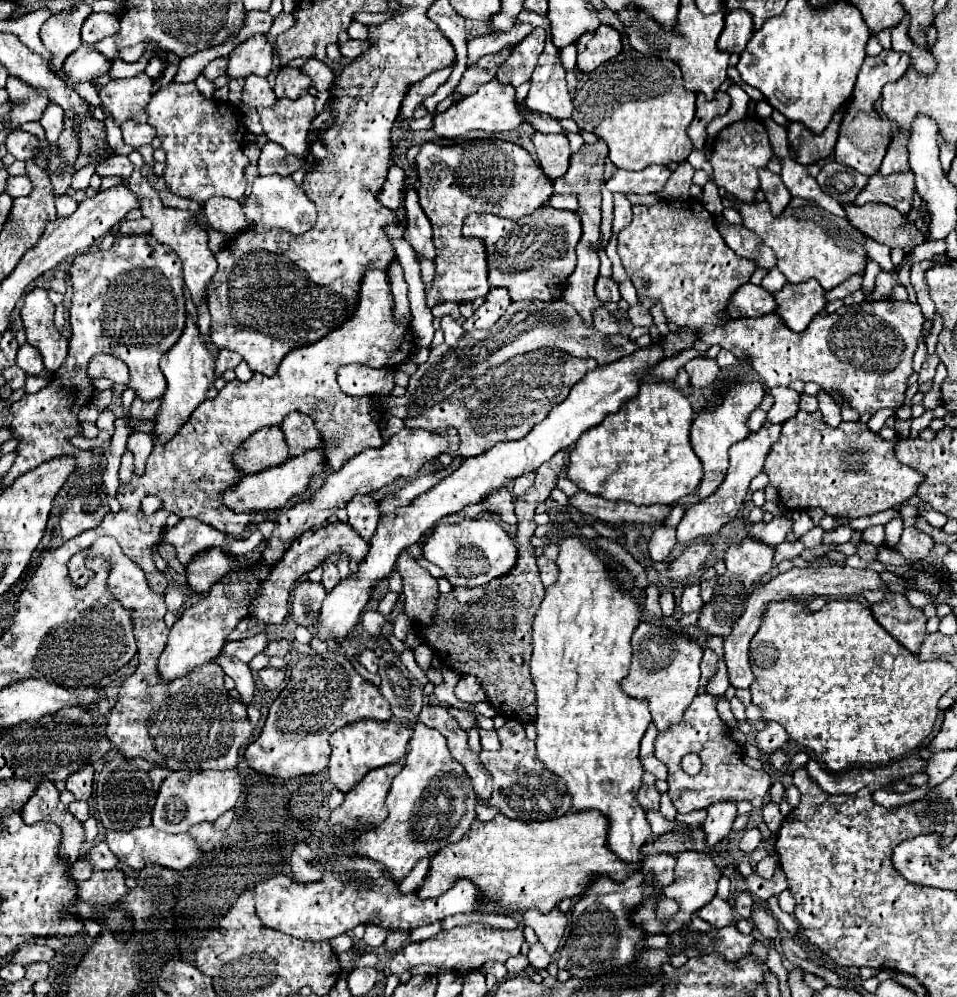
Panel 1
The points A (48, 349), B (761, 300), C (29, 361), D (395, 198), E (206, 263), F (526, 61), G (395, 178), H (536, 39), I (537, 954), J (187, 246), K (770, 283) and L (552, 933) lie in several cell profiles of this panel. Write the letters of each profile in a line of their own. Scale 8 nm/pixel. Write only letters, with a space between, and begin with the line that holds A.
A
B
C
D G
E J
F H
I
K
L

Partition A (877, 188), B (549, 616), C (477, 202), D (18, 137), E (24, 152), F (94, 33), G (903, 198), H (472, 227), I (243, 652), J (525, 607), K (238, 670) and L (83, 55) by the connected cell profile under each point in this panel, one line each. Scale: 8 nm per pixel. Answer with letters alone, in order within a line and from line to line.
A G
B
C
D E
F
H
I
J
K
L

